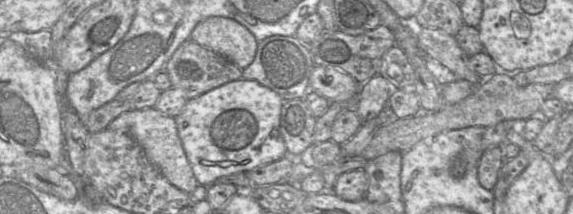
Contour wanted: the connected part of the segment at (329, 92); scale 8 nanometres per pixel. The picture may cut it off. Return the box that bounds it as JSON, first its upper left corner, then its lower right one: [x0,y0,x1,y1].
[309,65,360,102]

